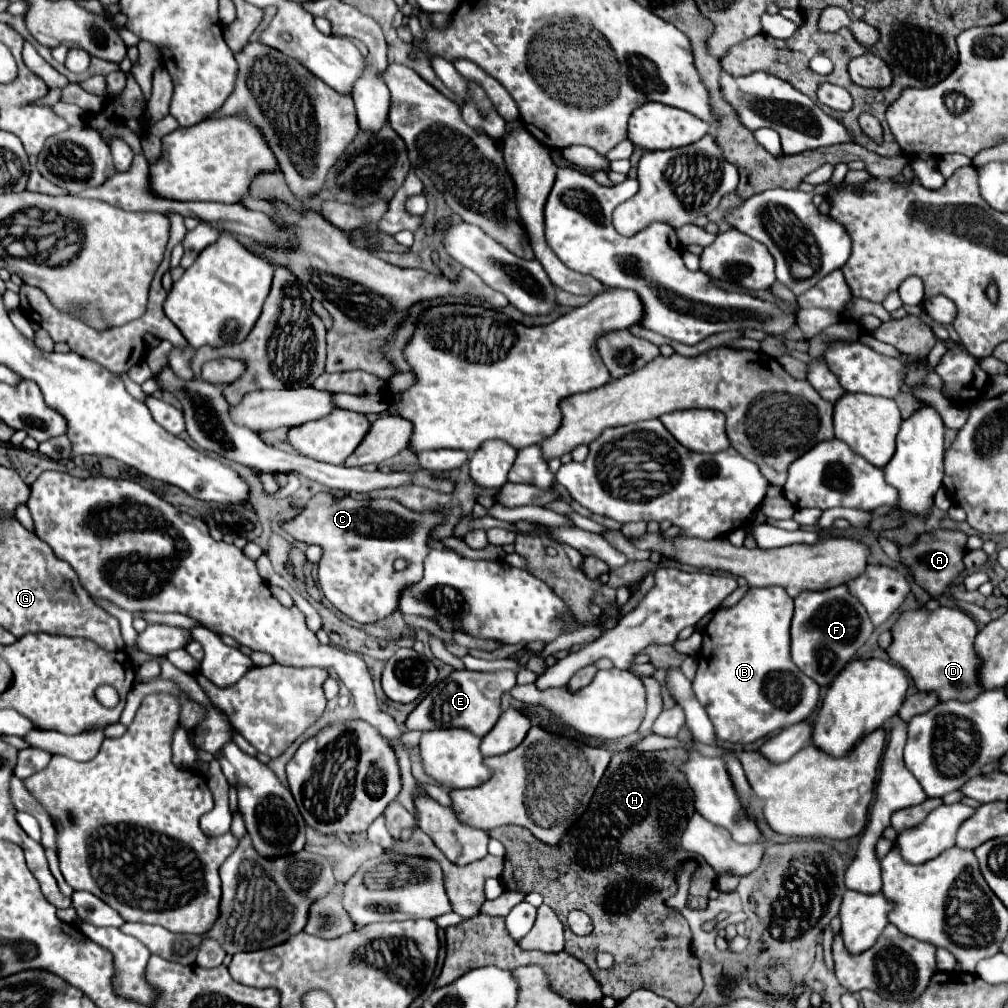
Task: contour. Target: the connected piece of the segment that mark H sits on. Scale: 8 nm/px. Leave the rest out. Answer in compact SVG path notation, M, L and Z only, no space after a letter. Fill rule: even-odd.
M680 747L664 749L664 751L650 751L650 753L638 753L638 751L616 753L592 797L592 805L586 809L584 817L572 827L572 833L568 833L568 841L564 841L564 845L556 849L538 841L524 827L504 825L504 827L496 827L494 831L490 831L490 837L498 839L506 847L504 871L500 875L504 889L510 889L510 891L516 889L522 893L532 893L532 891L540 893L544 897L544 903L558 915L558 919L564 925L564 937L566 937L564 951L584 961L588 969L594 973L594 977L602 983L602 993L614 997L616 1001L622 1001L634 989L642 987L670 1001L676 1001L678 1007L686 1007L686 1005L692 1005L692 1001L702 991L702 977L698 969L700 961L692 953L690 927L678 911L672 911L670 907L666 907L666 899L678 891L676 875L680 871L680 861L694 859L698 863L696 881L692 881L690 885L690 893L696 899L696 909L704 909L708 905L708 891L714 887L714 881L716 881L714 869L700 855L688 853L680 845L680 833L686 825L686 817L694 813L692 791L688 789L684 775L680 775L678 771L678 765L684 759L686 759L686 751ZM542 867L558 869L560 877L556 881L548 881L540 873ZM572 909L578 909L590 915L594 923L594 931L588 937L578 937L572 931L568 931L566 917ZM600 951L608 951L614 955L612 969L606 971L598 967L596 955Z

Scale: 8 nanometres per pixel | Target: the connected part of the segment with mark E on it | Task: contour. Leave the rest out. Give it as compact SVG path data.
M454 671L444 681L438 681L432 691L418 703L408 715L408 731L434 731L434 729L468 729L476 737L484 737L500 717L500 695L516 685L514 671L478 673L478 671Z

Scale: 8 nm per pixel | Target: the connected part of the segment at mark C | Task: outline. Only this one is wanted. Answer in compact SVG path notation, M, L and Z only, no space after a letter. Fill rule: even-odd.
M318 493L314 499L310 499L310 503L304 507L304 511L296 519L284 523L284 529L290 535L294 535L294 539L298 539L298 541L304 541L308 545L316 543L316 545L324 547L318 579L320 579L320 587L322 587L326 599L336 609L340 609L344 615L348 615L350 619L354 619L358 623L372 623L372 621L384 619L386 615L390 615L392 611L398 609L398 595L400 595L400 589L404 589L404 585L420 581L422 561L428 555L426 541L436 523L440 523L440 515L416 513L396 501L388 501L388 499L356 501L352 497L336 499L330 493ZM398 557L406 557L408 569L394 571L392 563Z

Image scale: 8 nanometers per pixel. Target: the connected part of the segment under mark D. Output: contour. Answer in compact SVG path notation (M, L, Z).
M918 607L914 611L904 611L892 625L892 645L886 649L886 653L896 665L904 667L912 675L920 691L936 691L940 695L940 701L970 701L982 691L976 683L976 633L976 623L962 611L954 611L948 607L928 611L926 607Z

